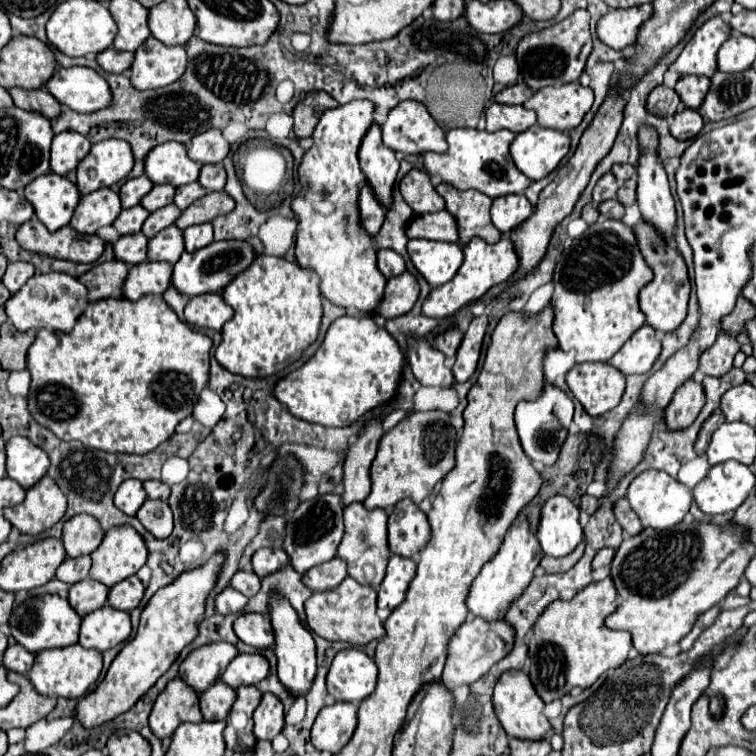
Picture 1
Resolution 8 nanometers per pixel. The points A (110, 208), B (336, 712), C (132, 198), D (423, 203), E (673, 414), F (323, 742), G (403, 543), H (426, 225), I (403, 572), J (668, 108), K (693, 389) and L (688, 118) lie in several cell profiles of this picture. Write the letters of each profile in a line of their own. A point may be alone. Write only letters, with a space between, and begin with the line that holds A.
A
B F
C
D
E K
G
H
I
J
L

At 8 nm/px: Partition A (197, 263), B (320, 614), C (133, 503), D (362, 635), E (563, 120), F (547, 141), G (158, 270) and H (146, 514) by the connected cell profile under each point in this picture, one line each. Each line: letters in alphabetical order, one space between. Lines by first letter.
A
B D
C
E
F
G
H

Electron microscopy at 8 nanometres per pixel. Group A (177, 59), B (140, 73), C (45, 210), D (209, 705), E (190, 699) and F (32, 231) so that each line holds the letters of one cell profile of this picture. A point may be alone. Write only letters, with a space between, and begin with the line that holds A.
A B
C
D
E
F

